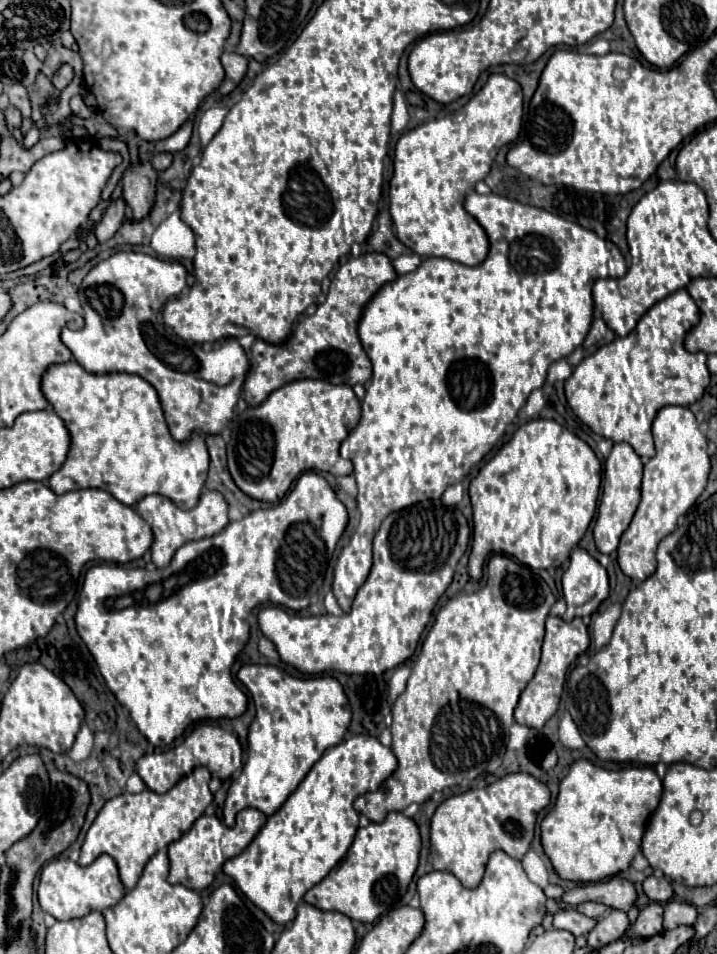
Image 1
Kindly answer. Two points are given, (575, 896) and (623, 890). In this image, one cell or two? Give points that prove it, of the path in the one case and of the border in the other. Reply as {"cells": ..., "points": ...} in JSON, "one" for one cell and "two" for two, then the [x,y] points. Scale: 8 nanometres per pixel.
{"cells":"one","points":[[599,890]]}

